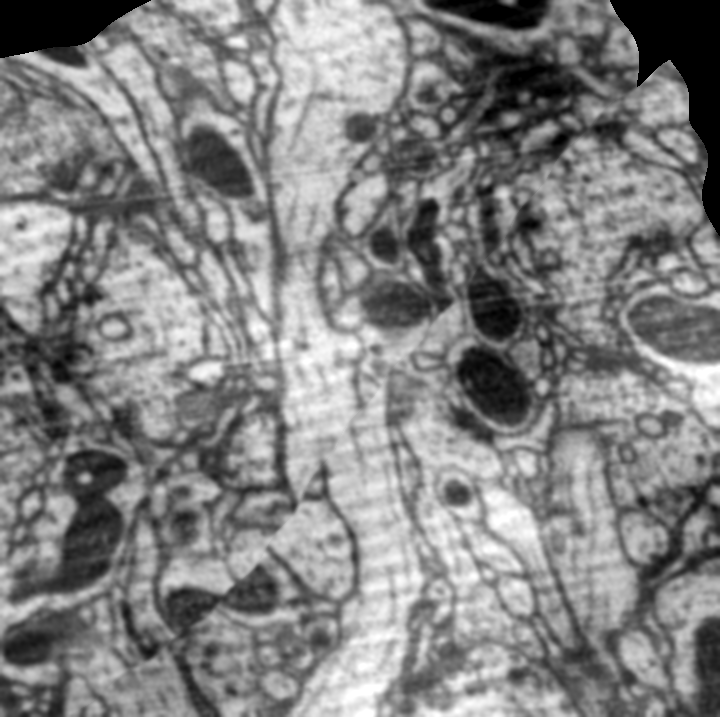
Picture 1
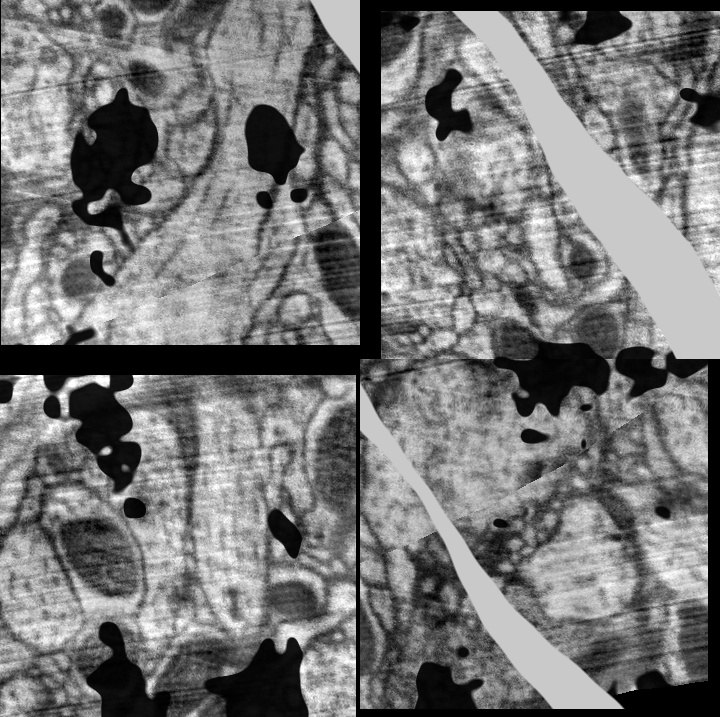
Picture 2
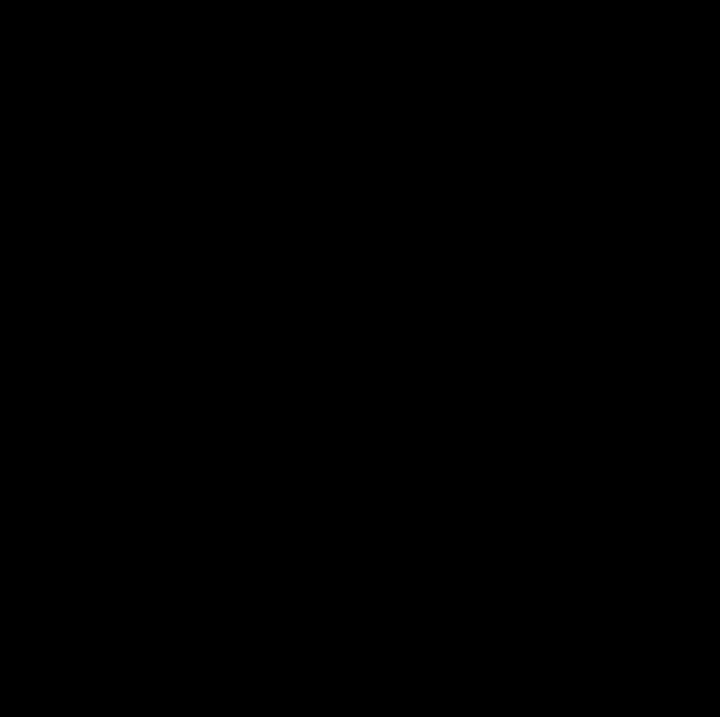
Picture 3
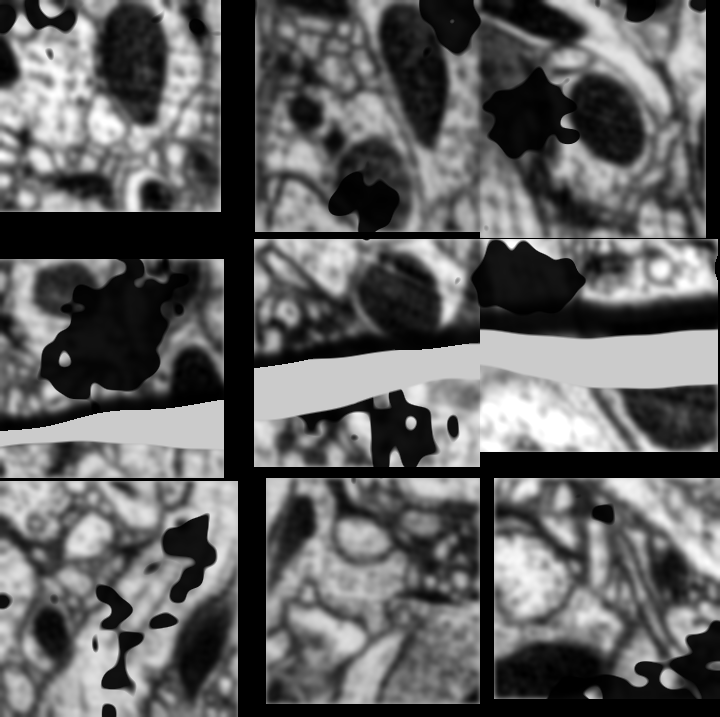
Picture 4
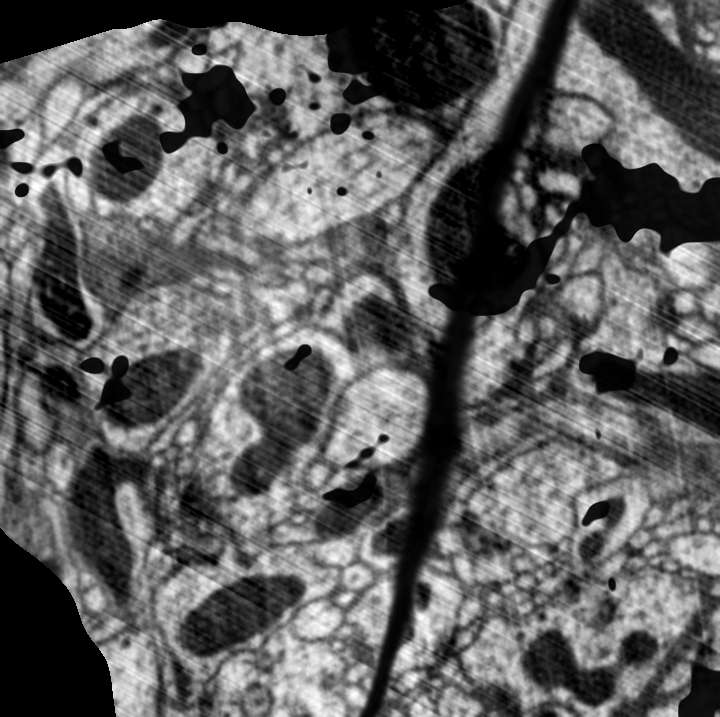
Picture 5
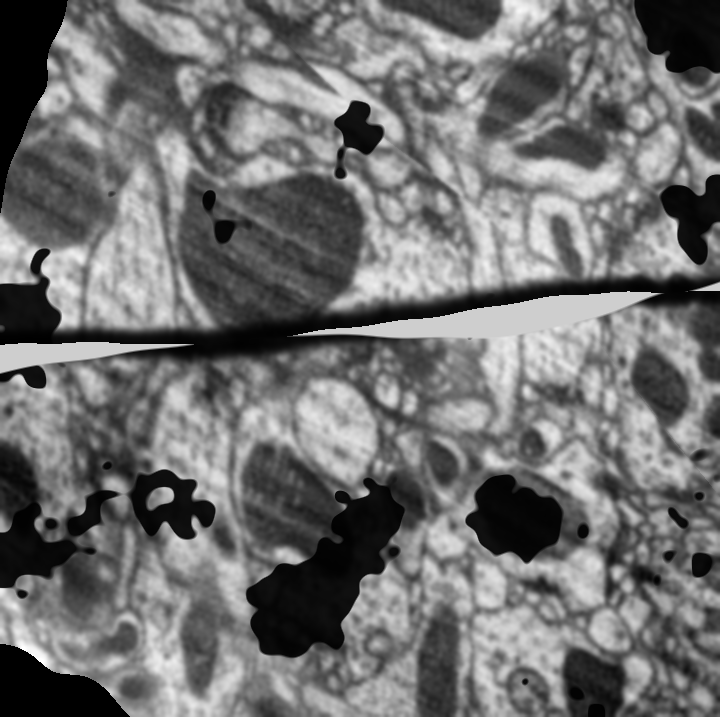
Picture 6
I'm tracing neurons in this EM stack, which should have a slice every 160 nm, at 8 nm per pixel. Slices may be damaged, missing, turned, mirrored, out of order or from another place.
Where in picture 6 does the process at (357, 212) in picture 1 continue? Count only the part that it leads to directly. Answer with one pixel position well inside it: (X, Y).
(655, 156)

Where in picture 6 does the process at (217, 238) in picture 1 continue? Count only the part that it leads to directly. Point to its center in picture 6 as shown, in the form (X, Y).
(388, 171)

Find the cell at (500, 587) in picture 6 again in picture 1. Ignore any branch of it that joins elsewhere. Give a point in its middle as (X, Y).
(516, 592)

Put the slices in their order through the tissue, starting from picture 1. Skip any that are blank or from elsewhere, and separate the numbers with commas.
1, 2, 4, 5, 6

